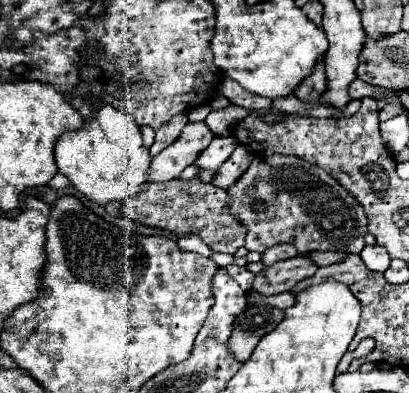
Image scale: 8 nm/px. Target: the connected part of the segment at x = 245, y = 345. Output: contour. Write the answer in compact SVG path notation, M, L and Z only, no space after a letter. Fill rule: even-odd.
M248 307L236 321L228 339L228 351L236 361L244 361L254 351L258 337L272 331L282 319L282 311L276 307Z

